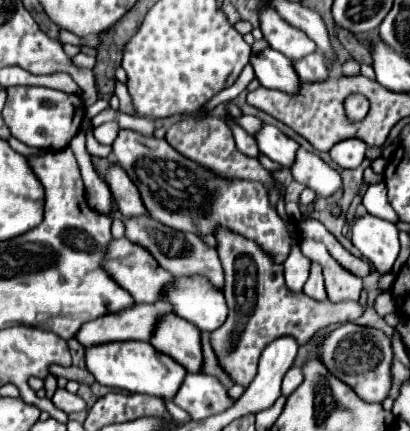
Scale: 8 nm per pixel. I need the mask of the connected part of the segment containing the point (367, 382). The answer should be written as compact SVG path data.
M356 324L336 326L330 334L320 342L320 360L324 358L324 366L332 376L348 384L356 396L366 402L382 402L390 390L390 366L392 366L392 346L384 332L374 328L364 328Z

